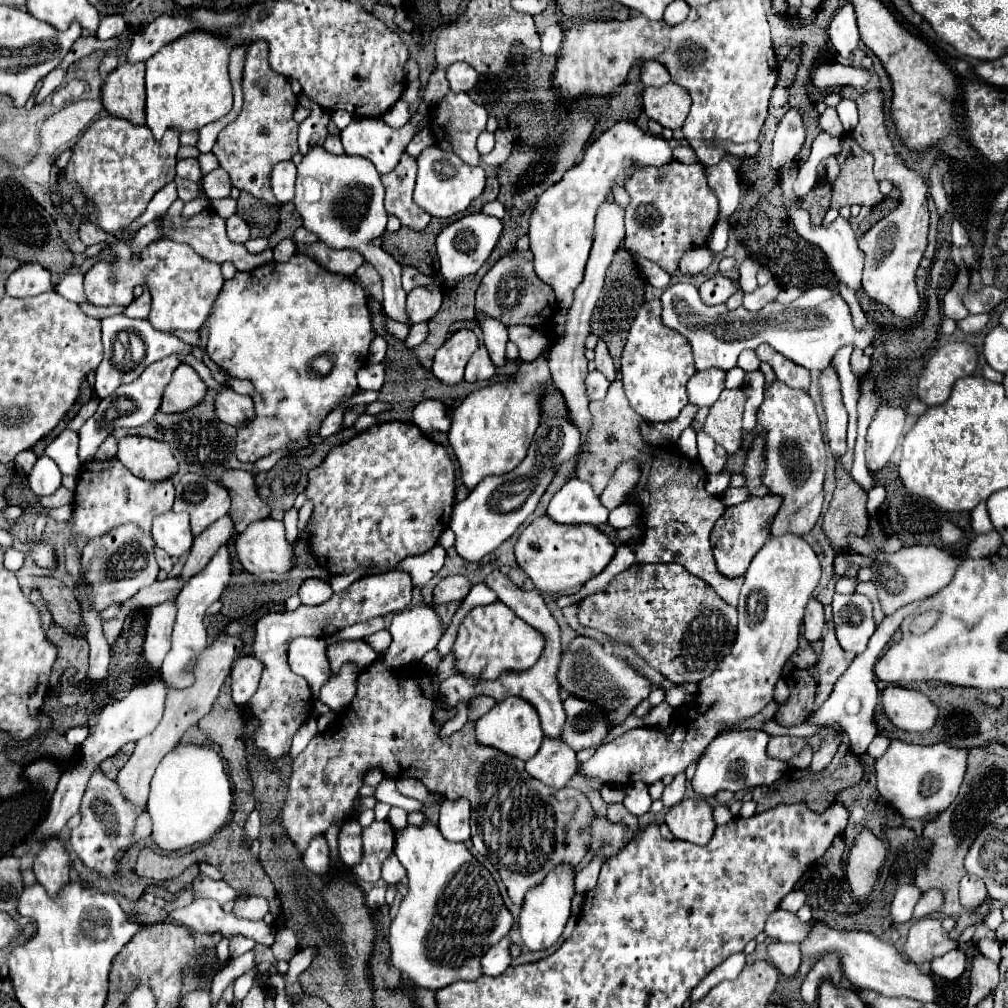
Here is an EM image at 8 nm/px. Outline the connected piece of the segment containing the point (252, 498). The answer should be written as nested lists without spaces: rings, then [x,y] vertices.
[[[225,470],[219,482],[229,490],[231,496],[229,516],[235,522],[235,532],[243,532],[251,522],[269,516],[269,508],[259,498],[255,488],[255,478],[251,472]]]

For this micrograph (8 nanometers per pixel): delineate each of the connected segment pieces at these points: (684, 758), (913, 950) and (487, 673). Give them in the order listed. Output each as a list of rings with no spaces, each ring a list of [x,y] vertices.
[[[785,534],[771,538],[755,554],[743,578],[735,642],[713,674],[697,684],[699,692],[695,704],[689,704],[681,720],[671,720],[667,728],[633,728],[613,742],[603,744],[593,758],[581,764],[577,774],[581,772],[585,778],[599,778],[605,784],[623,784],[625,778],[629,782],[653,784],[665,774],[677,776],[685,772],[691,762],[699,762],[709,742],[713,742],[727,726],[737,726],[759,714],[773,700],[783,666],[797,650],[805,606],[819,584],[821,564],[803,538]]]
[[[927,916],[921,918],[919,922],[915,922],[909,928],[909,938],[905,942],[905,954],[911,962],[921,964],[921,962],[931,962],[939,956],[943,956],[947,950],[957,948],[962,942],[970,941],[974,935],[974,931],[982,922],[968,927],[957,942],[953,942],[949,938],[949,934],[943,930],[941,922]]]
[[[497,600],[487,606],[475,606],[467,612],[459,624],[451,654],[455,656],[455,668],[459,674],[475,680],[493,680],[503,672],[523,672],[531,668],[539,660],[543,644],[543,636],[533,626],[523,622],[509,606]]]

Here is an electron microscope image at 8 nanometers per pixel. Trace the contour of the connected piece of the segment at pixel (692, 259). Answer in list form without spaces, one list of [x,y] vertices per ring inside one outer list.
[[[697,248],[697,250],[689,250],[689,254],[685,254],[685,258],[681,258],[681,266],[679,270],[687,276],[691,274],[699,274],[704,271],[709,264],[713,262],[713,254],[709,252],[709,248]]]

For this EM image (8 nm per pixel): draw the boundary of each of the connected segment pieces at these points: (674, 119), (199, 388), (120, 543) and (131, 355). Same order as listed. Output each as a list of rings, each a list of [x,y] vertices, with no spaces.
[[[669,82],[659,88],[645,88],[643,112],[663,128],[681,128],[691,108],[691,96],[685,88]]]
[[[179,364],[179,368],[173,372],[173,378],[169,386],[165,388],[163,400],[161,400],[161,412],[175,414],[185,412],[201,402],[205,396],[207,386],[199,378],[199,374],[189,364]]]
[[[119,526],[117,530],[109,530],[109,534],[103,534],[101,538],[93,538],[83,546],[83,570],[85,570],[85,580],[93,590],[93,602],[95,610],[101,612],[107,608],[111,602],[123,602],[131,596],[135,596],[141,588],[151,586],[157,580],[157,560],[155,560],[155,542],[151,540],[149,534],[141,534],[139,526]]]
[[[125,314],[103,318],[101,320],[101,334],[103,334],[105,352],[103,352],[103,362],[99,364],[99,368],[95,372],[95,394],[99,398],[107,398],[121,384],[129,384],[135,378],[139,378],[141,372],[149,364],[153,364],[169,354],[191,352],[191,346],[181,342],[177,336],[155,330],[149,320],[135,320],[135,318],[129,318]]]

